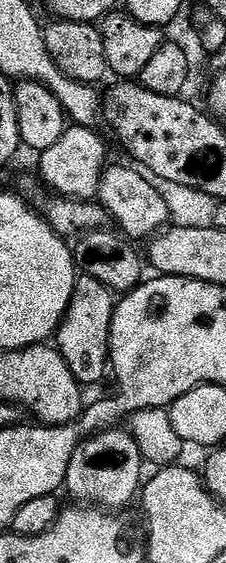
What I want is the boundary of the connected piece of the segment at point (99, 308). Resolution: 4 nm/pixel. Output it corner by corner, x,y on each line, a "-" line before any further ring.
80,274
75,281
73,297
69,301
67,316
59,324
57,332
57,349
65,357
73,377
84,388
90,389
109,375
109,356
111,346
111,322
115,312
116,296
101,281
94,277

